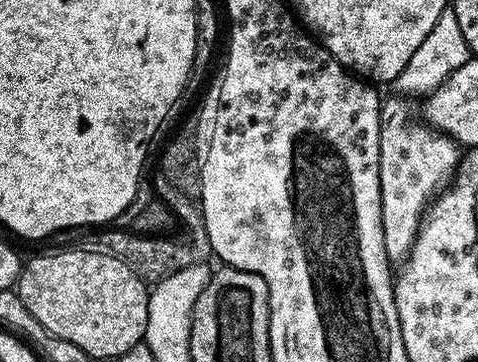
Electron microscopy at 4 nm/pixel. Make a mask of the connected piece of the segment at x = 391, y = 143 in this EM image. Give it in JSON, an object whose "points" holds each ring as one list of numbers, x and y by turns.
{"points":[[395,98,382,105,379,131,379,182,381,184,381,226,387,258,406,260,420,223,431,203,451,182,459,167,460,145,450,136,437,132,422,119,411,117,406,99]]}

